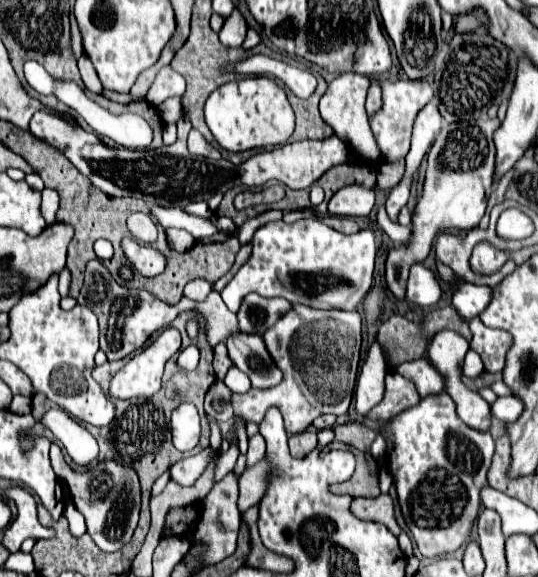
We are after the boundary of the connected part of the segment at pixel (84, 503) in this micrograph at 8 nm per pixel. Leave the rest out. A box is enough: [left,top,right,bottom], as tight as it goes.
[49,443,140,551]

